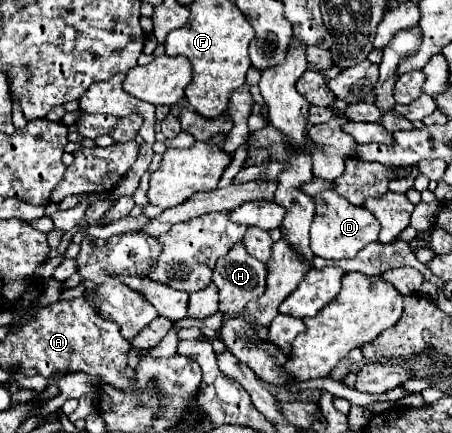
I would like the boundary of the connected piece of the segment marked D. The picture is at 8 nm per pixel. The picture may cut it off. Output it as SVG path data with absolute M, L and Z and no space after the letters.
M333 190L317 192L315 206L317 206L317 212L311 226L311 248L315 256L331 258L331 260L353 258L361 248L365 248L371 242L377 242L377 236L379 236L377 218L369 214L369 210L365 210L363 206L353 206Z

